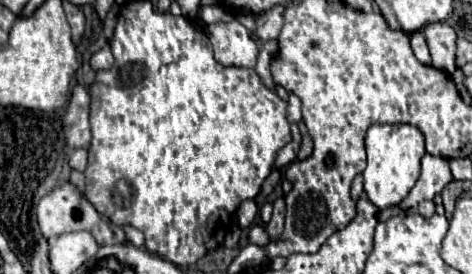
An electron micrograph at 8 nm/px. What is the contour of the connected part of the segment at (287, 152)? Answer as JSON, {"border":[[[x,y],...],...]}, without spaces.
{"border":[[[292,124],[292,142],[286,144],[286,146],[278,152],[276,168],[284,168],[284,166],[288,166],[288,164],[296,158],[298,150],[300,150],[300,132],[298,132],[298,126]]]}

